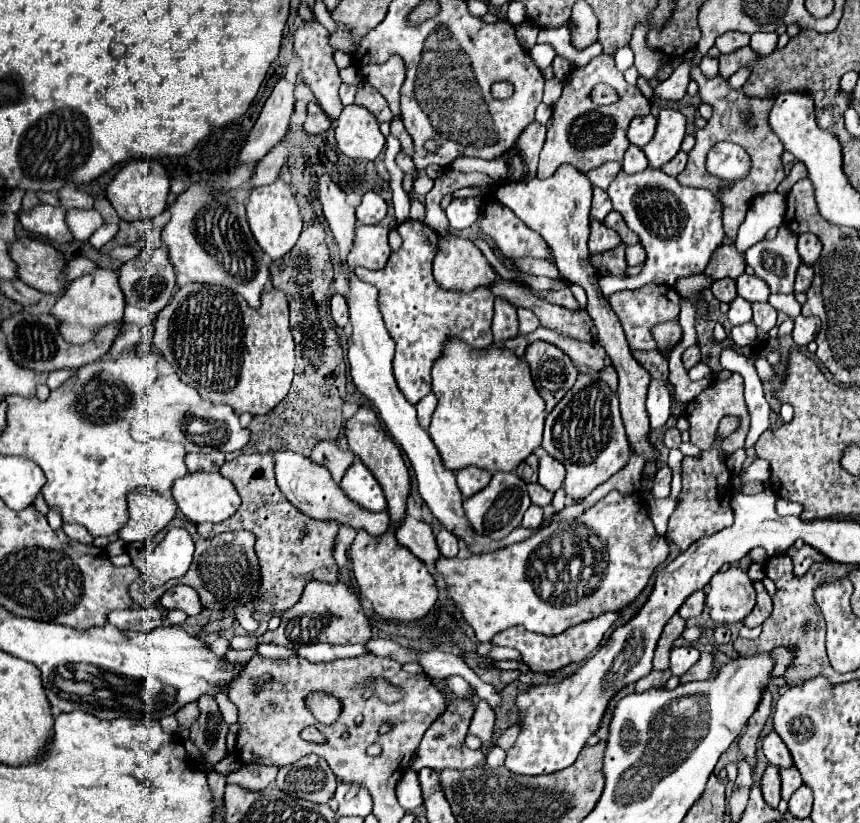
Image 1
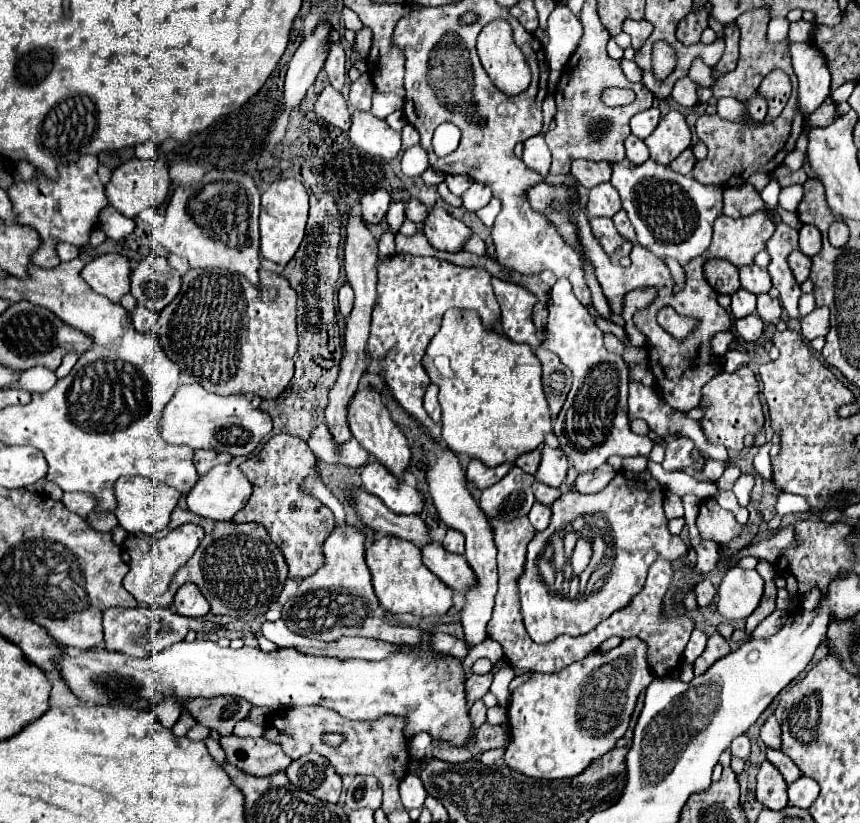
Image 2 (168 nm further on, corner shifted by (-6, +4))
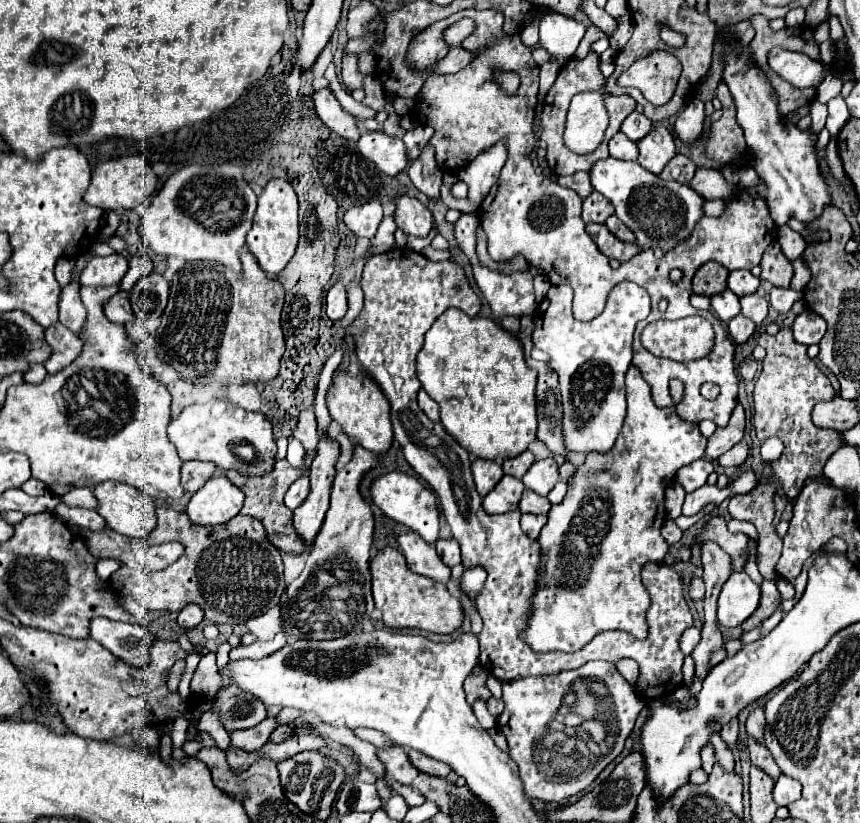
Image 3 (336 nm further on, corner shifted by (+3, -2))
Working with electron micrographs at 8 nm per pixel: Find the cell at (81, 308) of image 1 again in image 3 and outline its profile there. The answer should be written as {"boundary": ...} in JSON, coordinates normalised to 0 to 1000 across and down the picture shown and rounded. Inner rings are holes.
{"boundary":[[[140,309],[130,311],[114,311],[107,313],[100,326],[93,330],[95,348],[130,348],[142,340],[149,328],[149,316]]]}

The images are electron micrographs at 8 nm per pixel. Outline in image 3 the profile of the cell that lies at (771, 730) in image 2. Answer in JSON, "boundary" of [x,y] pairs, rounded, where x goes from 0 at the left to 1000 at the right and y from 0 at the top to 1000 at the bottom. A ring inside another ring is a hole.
{"boundary":[[[877,860],[877,863],[872,863],[872,870],[870,870],[870,875],[867,875],[867,887],[870,887],[870,892],[874,894],[874,897],[886,897],[886,892],[888,892],[888,882],[891,882],[891,877],[888,877],[888,860]]]}

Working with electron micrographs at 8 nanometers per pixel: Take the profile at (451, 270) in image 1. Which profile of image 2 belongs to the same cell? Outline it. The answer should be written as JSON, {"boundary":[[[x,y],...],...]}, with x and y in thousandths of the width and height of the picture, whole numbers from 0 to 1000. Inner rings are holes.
{"boundary":[[[501,253],[494,267],[494,287],[506,304],[534,306],[548,289],[548,279],[515,253]]]}

